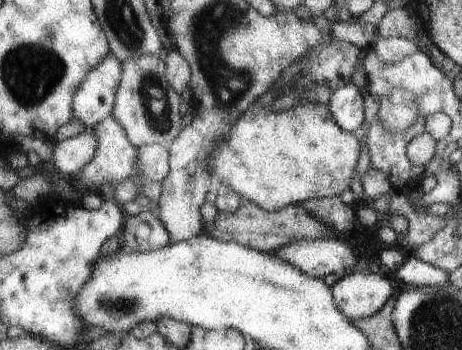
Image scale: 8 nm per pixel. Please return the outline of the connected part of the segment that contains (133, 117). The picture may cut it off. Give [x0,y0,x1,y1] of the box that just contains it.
[111,55,182,148]

